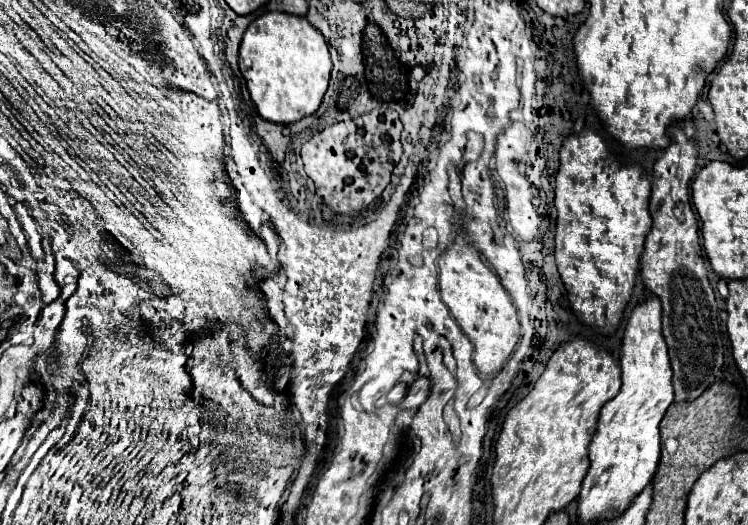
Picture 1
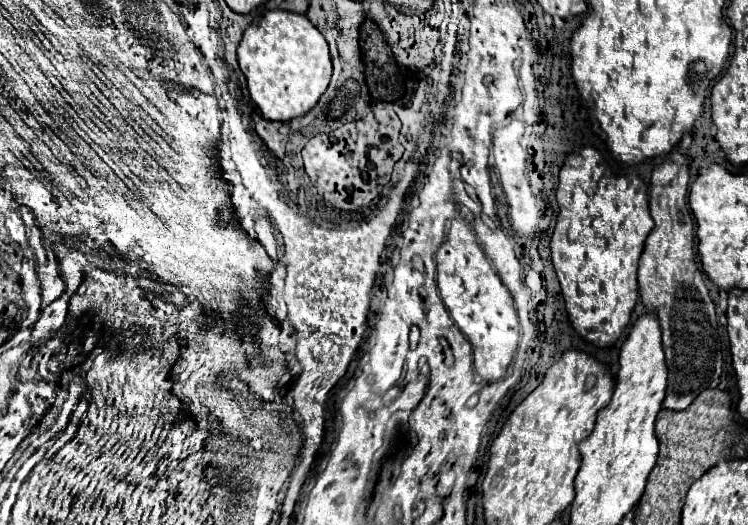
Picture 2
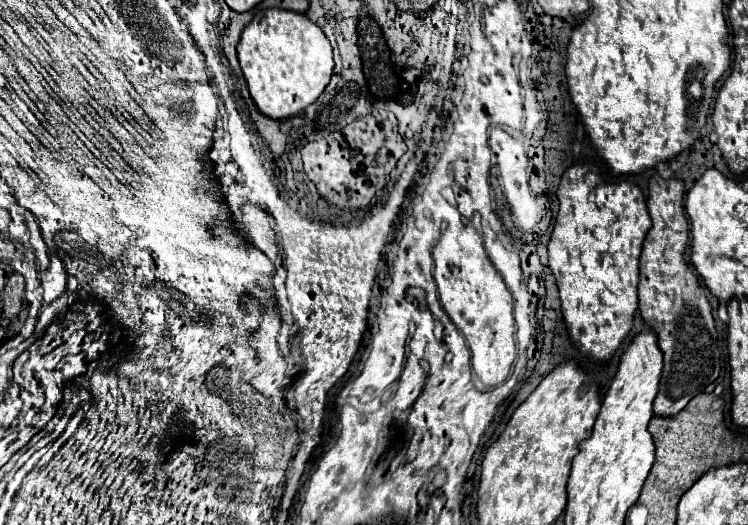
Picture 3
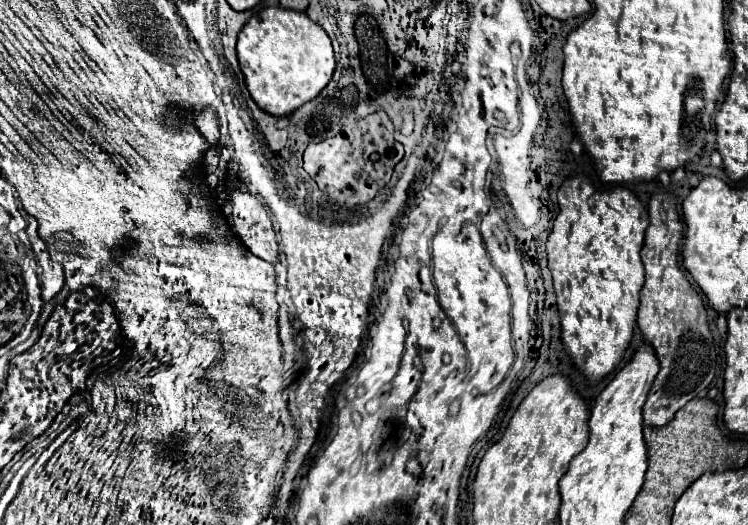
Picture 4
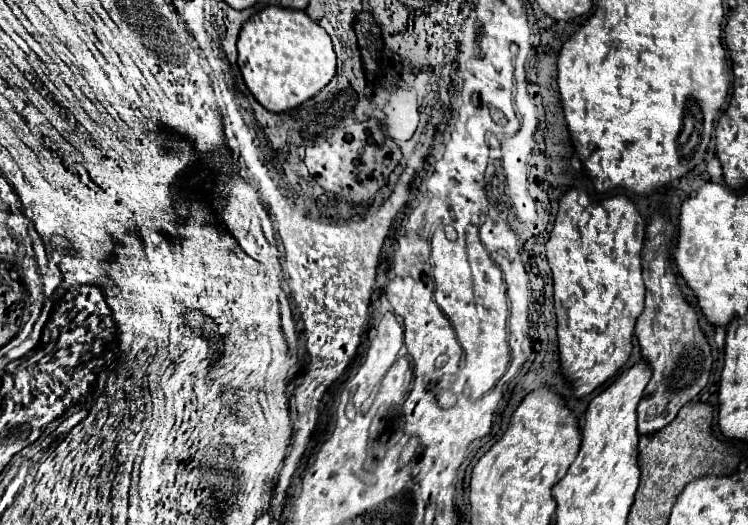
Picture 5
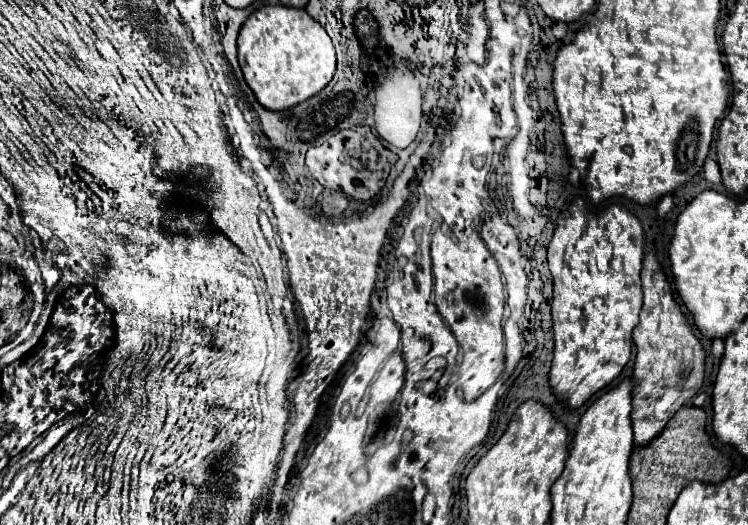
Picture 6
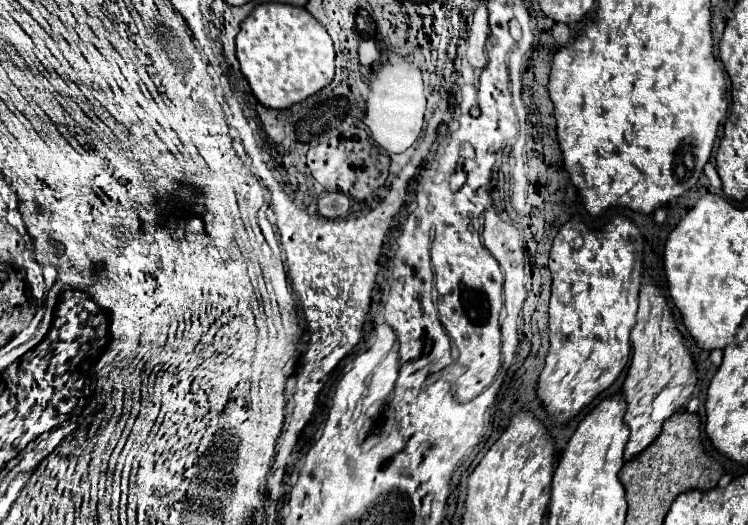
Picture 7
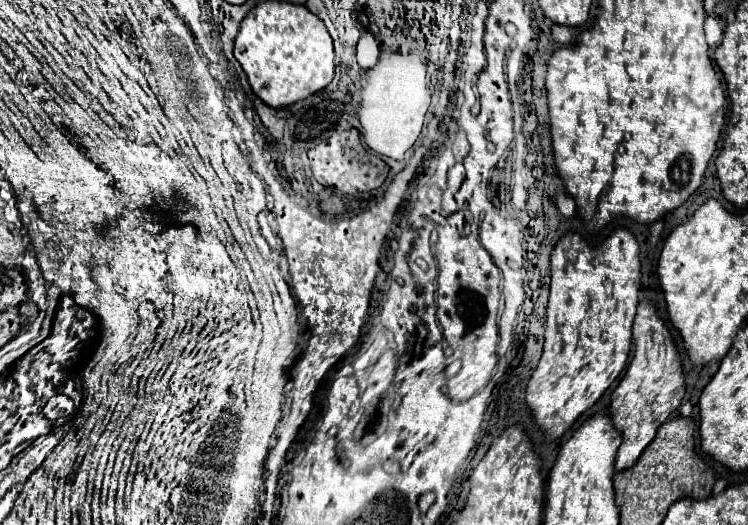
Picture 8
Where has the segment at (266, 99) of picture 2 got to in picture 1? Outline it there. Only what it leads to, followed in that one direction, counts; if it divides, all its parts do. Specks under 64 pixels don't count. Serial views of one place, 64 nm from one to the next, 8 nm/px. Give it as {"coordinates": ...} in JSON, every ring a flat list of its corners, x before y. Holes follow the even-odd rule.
{"coordinates":[[264,12,244,32,240,44,240,72,246,78,252,102,256,104,260,116,268,122,292,124,296,120,302,120,304,116,314,114,328,88,330,70,332,70,332,62,330,62,328,44,324,36,304,16,292,16,286,12]]}

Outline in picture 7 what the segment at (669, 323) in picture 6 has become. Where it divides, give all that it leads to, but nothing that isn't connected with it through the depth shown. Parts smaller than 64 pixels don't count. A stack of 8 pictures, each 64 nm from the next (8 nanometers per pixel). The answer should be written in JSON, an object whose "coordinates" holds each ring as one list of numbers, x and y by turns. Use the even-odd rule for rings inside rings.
{"coordinates":[[652,282,644,284,640,290,640,306,630,340,634,354,620,390,626,400,624,422,630,428,630,438,624,448,626,462,632,460,632,456,638,456,660,434,662,424,686,404,688,396,696,388,696,366,692,362,690,350,676,328,672,310,662,296,662,290]]}

